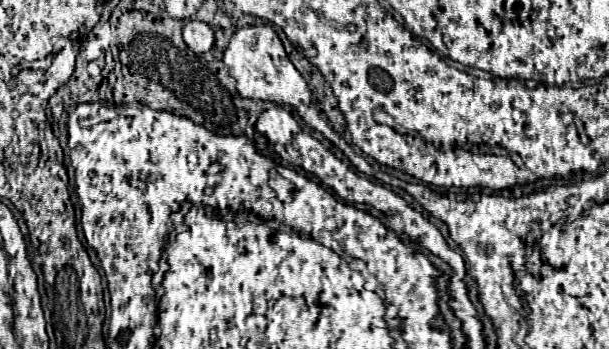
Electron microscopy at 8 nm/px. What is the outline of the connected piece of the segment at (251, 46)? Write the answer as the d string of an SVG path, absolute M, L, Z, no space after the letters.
M249 25L249 27L243 27L239 31L233 33L227 49L225 49L225 55L223 55L223 63L229 67L229 73L231 77L237 81L237 91L241 97L247 97L247 99L263 99L263 101L273 101L273 103L285 103L285 105L291 105L297 109L297 113L301 115L301 119L315 131L321 131L325 135L325 139L329 139L335 147L339 147L345 157L365 175L373 177L375 171L373 167L367 163L365 157L357 155L351 145L345 143L343 137L339 137L339 133L335 133L321 117L319 117L319 111L317 107L313 105L311 101L311 91L305 83L305 79L301 77L301 73L295 69L295 65L291 63L291 59L287 57L285 49L283 49L283 43L281 39L277 37L277 33L273 31L273 27L269 25Z

